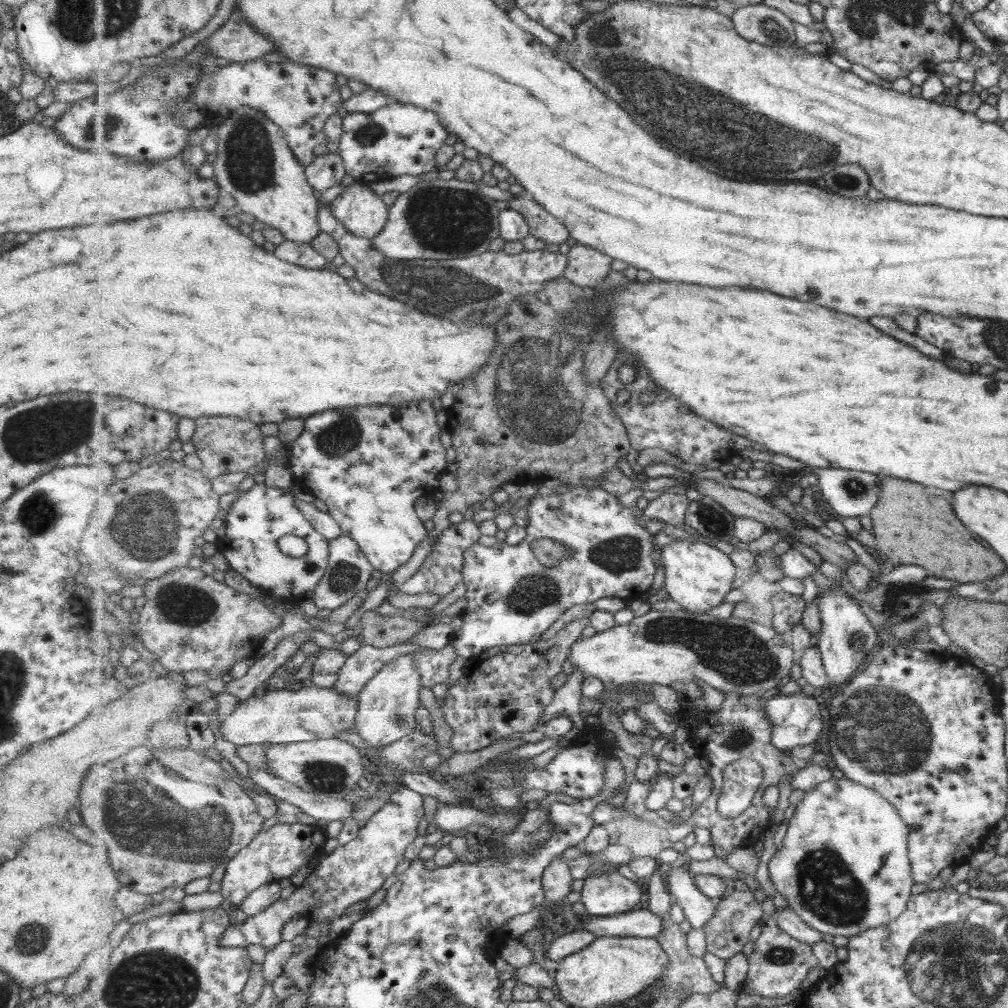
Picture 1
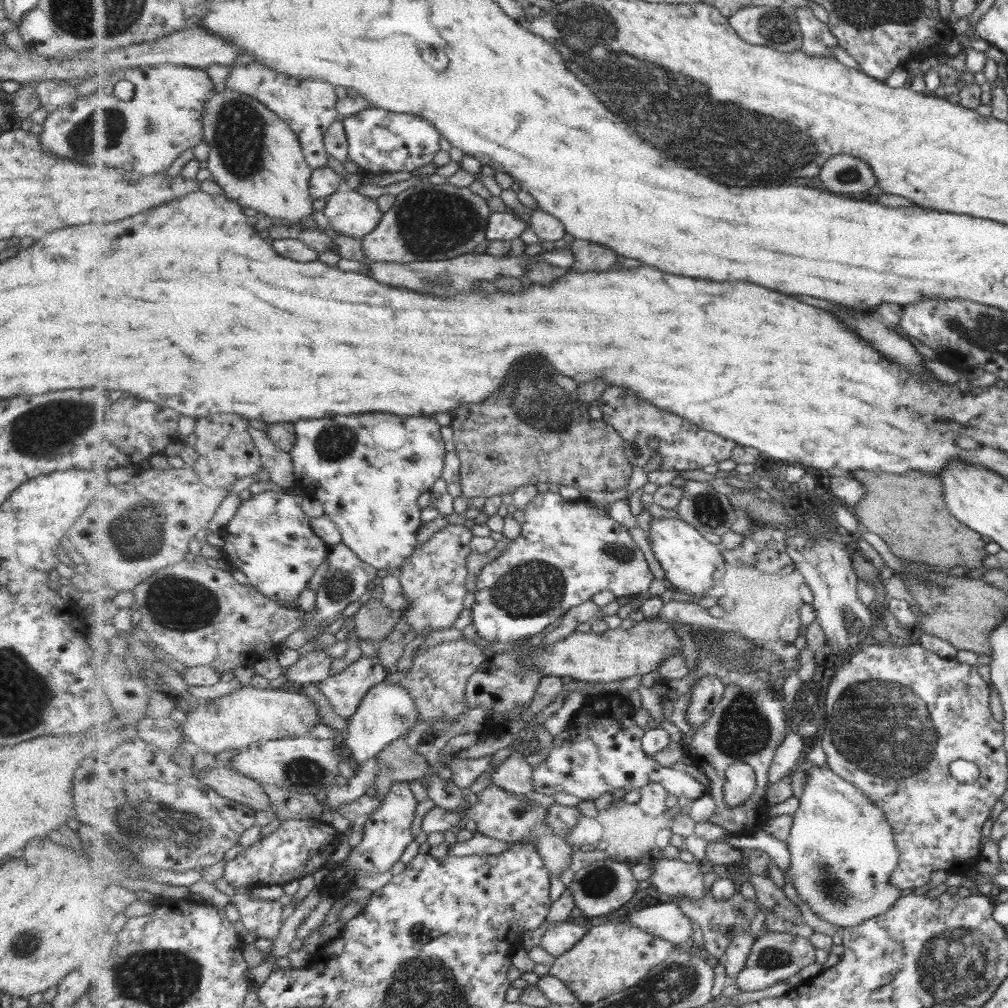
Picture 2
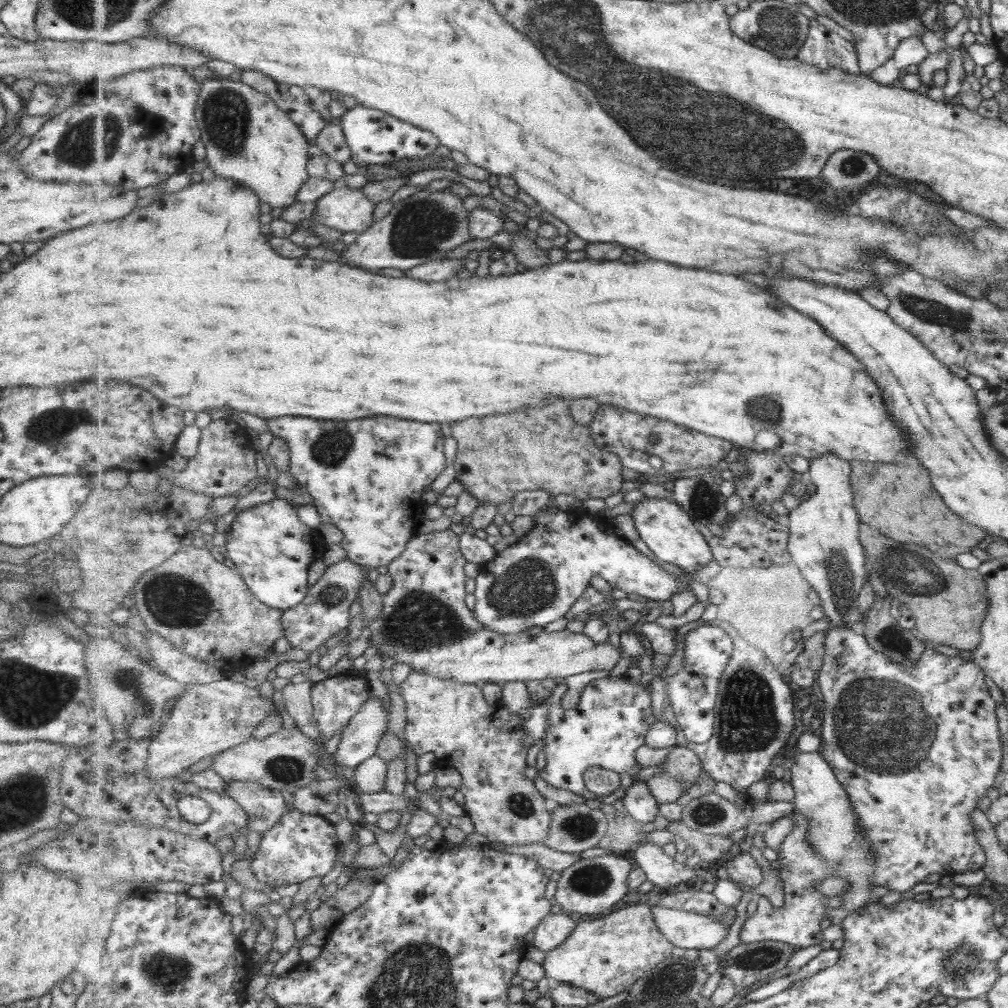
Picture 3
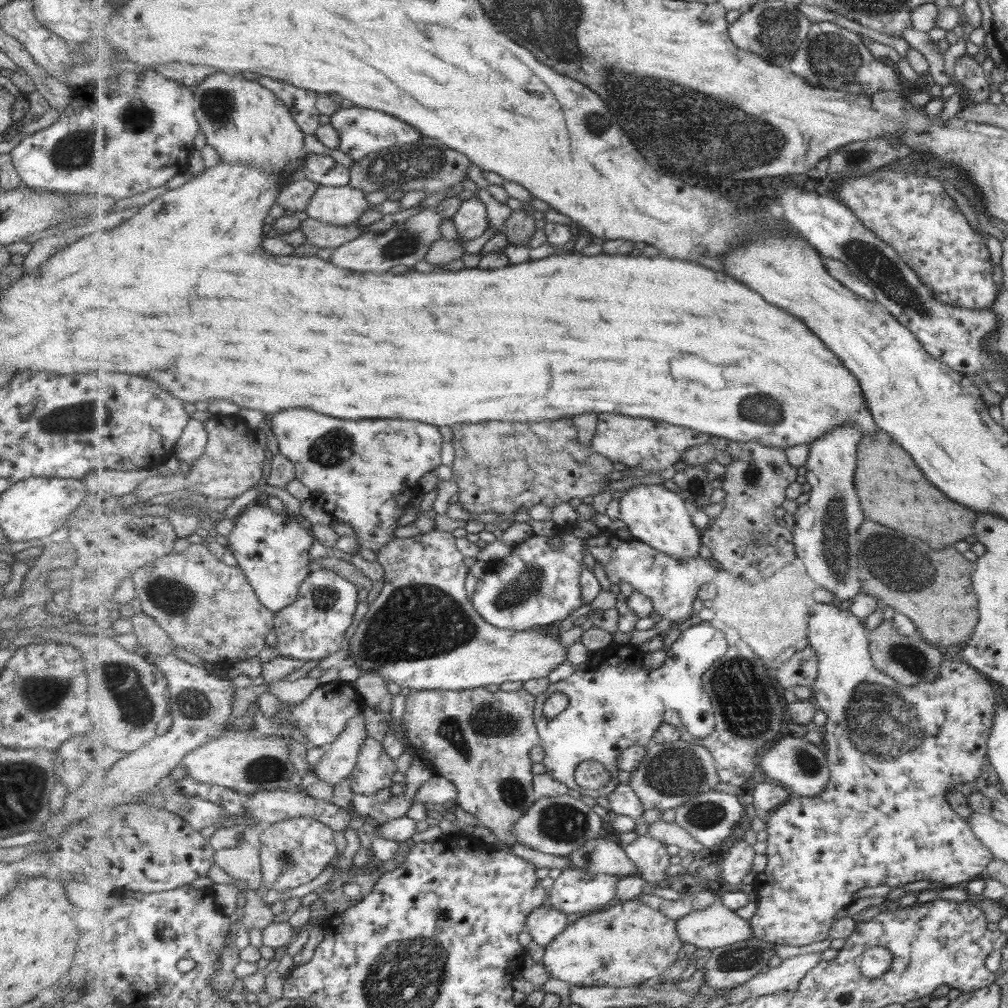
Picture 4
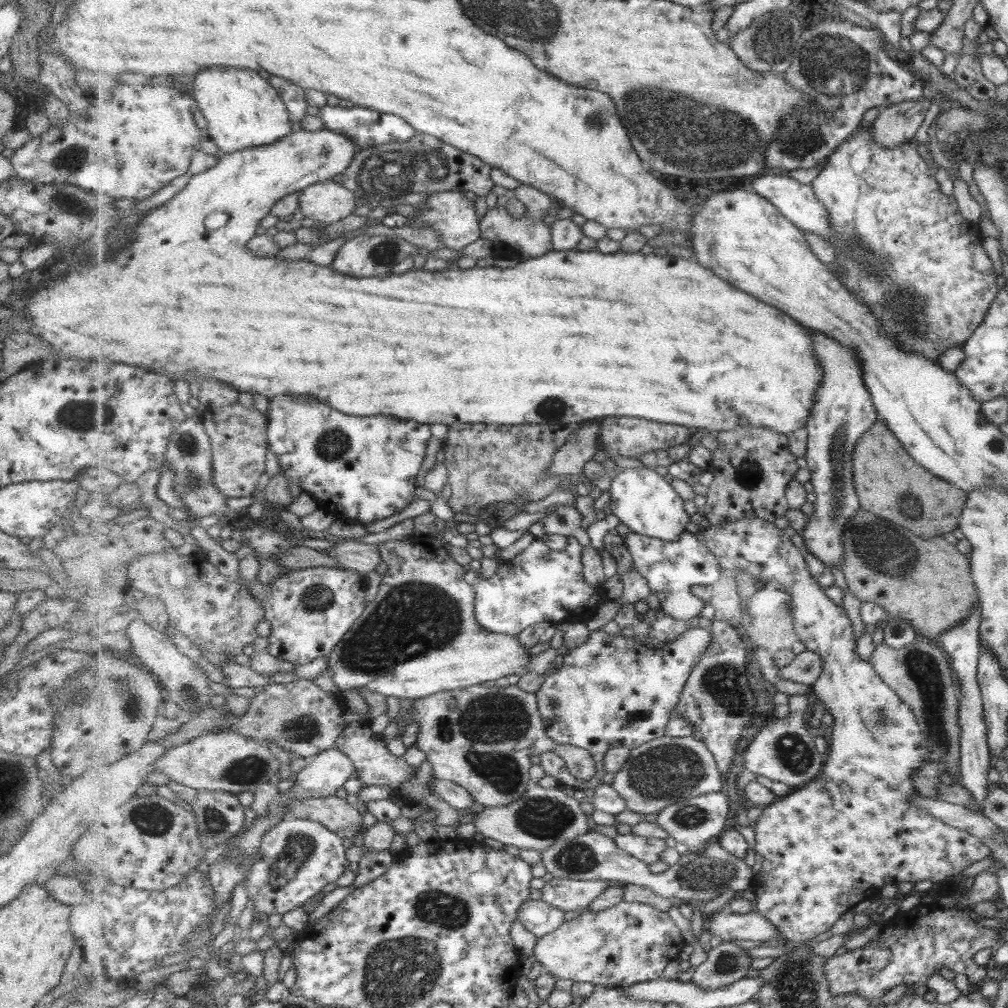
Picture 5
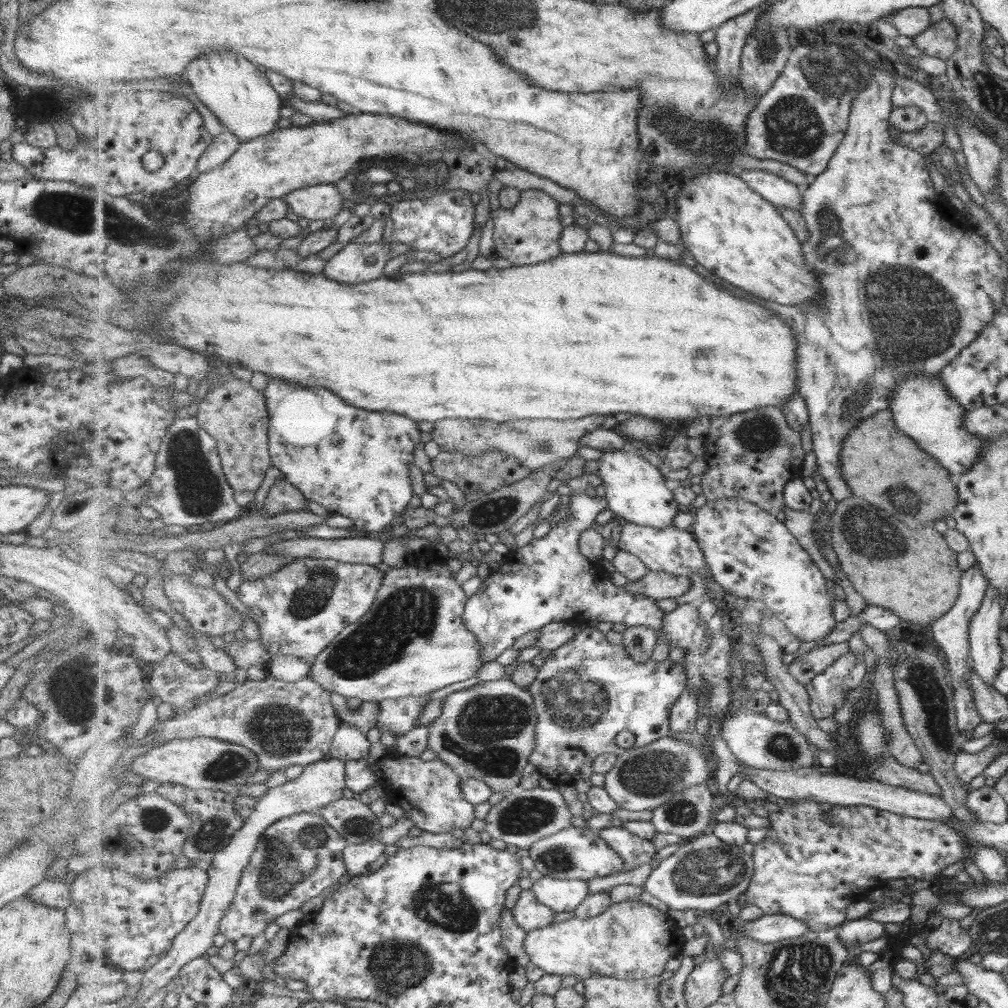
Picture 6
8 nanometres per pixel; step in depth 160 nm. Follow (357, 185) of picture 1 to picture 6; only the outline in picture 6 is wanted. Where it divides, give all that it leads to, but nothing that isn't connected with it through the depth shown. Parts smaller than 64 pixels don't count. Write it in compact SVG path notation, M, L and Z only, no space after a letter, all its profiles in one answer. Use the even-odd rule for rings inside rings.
M325 183L294 190L283 199L299 217L327 220L343 210L344 194L334 183Z

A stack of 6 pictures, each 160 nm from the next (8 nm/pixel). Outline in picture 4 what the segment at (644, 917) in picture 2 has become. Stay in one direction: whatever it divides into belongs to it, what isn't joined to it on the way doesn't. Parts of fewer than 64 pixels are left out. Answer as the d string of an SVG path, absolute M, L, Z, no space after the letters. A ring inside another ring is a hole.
M722 902L680 918L677 930L682 942L707 952L755 937L750 921L737 916L735 910Z

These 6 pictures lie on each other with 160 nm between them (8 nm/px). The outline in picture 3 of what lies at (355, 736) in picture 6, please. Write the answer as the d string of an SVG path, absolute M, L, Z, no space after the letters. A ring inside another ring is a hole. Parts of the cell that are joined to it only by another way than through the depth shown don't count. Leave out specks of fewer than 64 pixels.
M379 755L361 763L355 770L353 782L358 793L376 793L385 791L389 764Z

